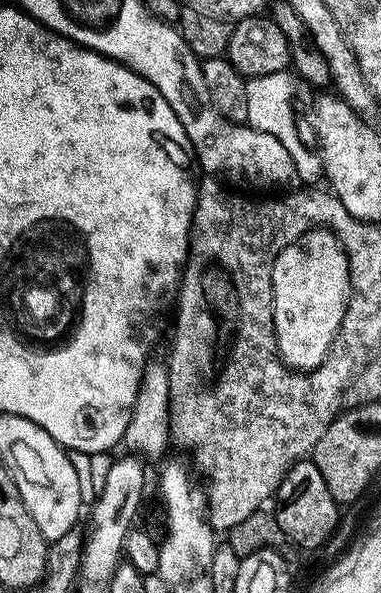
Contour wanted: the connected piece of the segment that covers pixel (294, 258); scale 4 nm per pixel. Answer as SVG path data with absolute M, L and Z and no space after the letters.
M311 229L303 234L295 245L284 247L276 256L271 278L274 293L274 340L277 353L282 362L295 371L315 370L325 360L329 346L333 344L340 328L341 318L344 316L347 293L350 289L346 253L338 245L332 233L325 229Z

